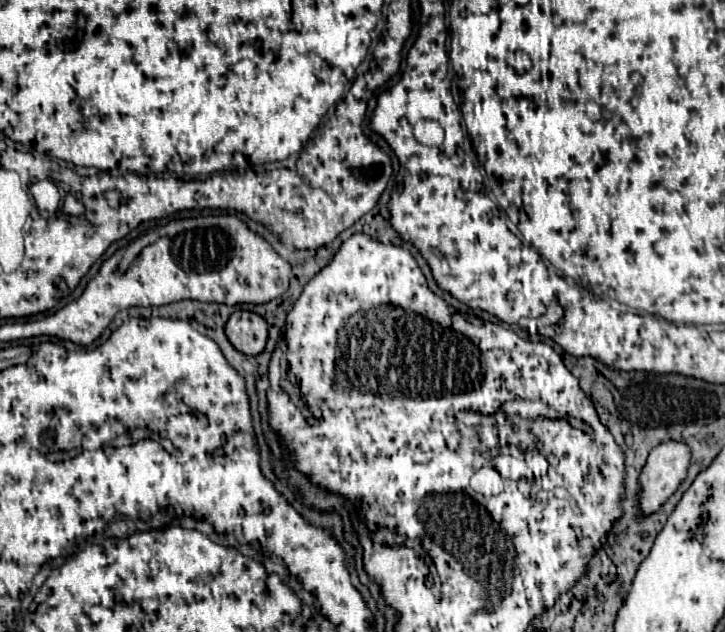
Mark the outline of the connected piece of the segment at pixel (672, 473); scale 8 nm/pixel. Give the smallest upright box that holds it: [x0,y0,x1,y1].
[639,442,689,516]

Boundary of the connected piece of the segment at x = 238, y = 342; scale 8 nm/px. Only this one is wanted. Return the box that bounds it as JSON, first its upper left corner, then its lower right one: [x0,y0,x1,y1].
[225,310,267,354]

